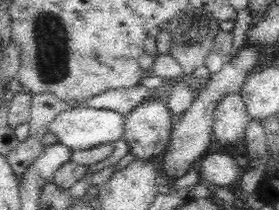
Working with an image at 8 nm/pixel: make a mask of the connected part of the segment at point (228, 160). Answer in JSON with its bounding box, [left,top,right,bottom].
[199,151,244,187]

